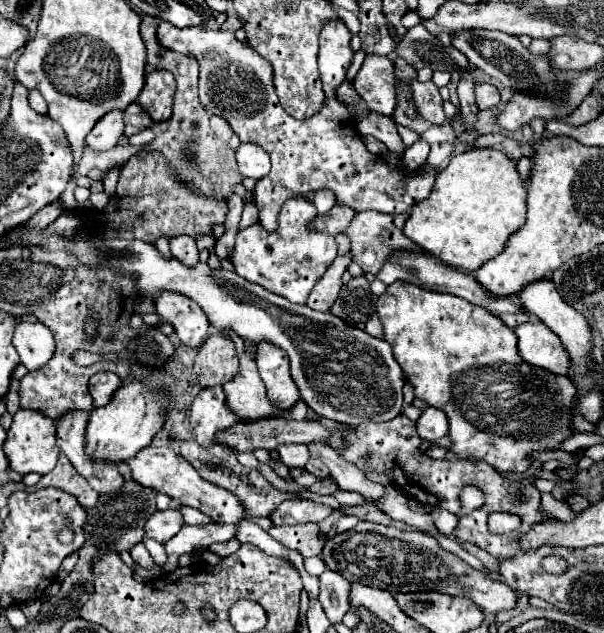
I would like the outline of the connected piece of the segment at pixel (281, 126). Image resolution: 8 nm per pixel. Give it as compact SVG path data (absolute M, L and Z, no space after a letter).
M160 22L156 36L168 50L198 54L202 106L226 118L242 142L256 142L270 154L270 173L257 181L254 192L260 208L260 224L266 230L276 230L276 214L288 198L308 198L310 192L324 188L334 192L338 204L354 212L376 210L402 214L410 212L416 202L428 198L434 186L434 172L418 176L404 168L388 168L380 156L366 150L356 132L356 122L336 98L336 88L345 80L354 55L350 45L352 34L344 22L330 22L320 34L320 78L326 102L318 114L304 120L296 120L282 110L272 82L272 66L248 44L238 42L232 32L176 28L170 22Z

